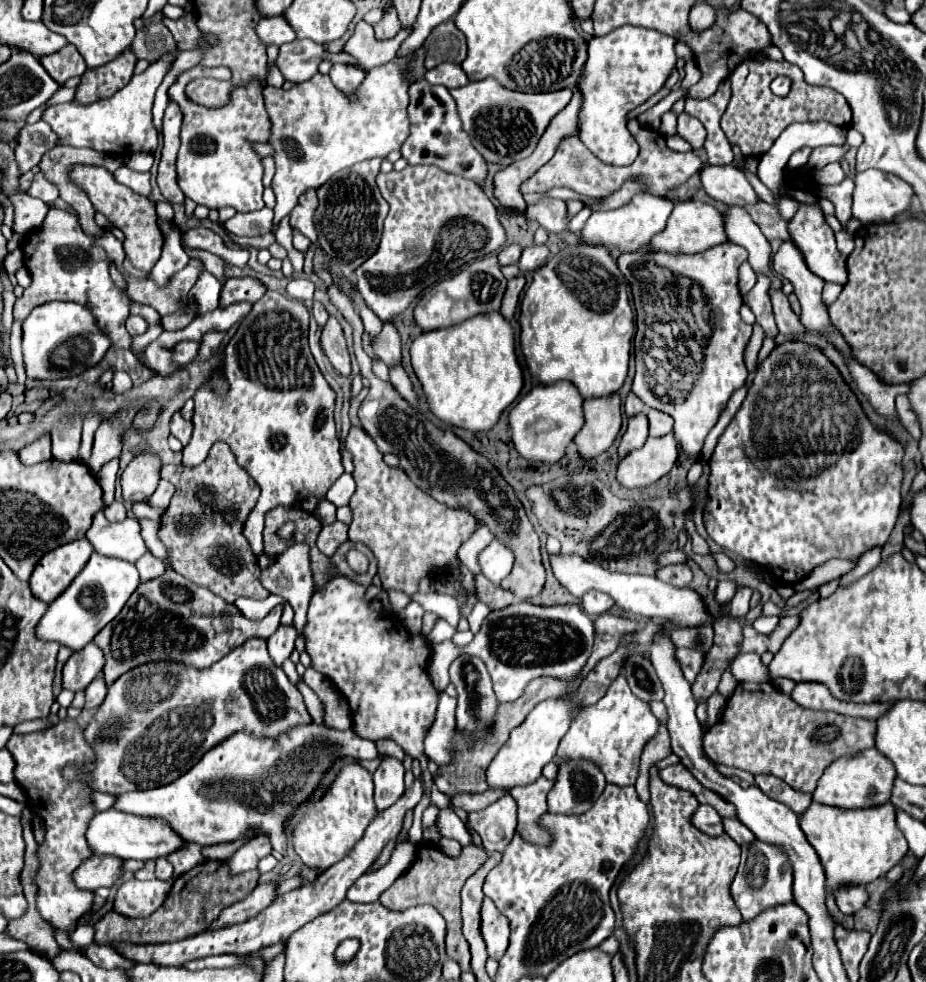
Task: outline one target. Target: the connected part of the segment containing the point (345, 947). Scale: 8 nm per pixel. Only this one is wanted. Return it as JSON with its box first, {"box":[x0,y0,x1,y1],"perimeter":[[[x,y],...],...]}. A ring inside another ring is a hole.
{"box":[335,940,359,964],"perimeter":[[[343,940],[335,950],[335,960],[339,960],[339,964],[347,962],[355,956],[357,950],[359,950],[359,940]]]}

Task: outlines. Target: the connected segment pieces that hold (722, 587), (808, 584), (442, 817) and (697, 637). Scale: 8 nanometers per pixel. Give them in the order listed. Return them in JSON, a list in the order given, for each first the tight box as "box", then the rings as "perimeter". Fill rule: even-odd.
[{"box":[715,580,735,604],"perimeter":[[[725,580],[725,582],[719,582],[717,584],[717,588],[715,588],[715,600],[719,602],[719,604],[723,604],[725,600],[731,600],[733,596],[735,596],[735,584],[733,582],[729,582],[729,580]]]},{"box":[795,560,855,592],"perimeter":[[[829,560],[829,562],[821,564],[819,568],[815,568],[805,580],[797,582],[795,584],[795,592],[803,592],[803,590],[817,588],[817,586],[829,582],[829,580],[835,580],[835,578],[847,574],[853,568],[855,568],[855,562],[853,560]]]},{"box":[437,808,472,846],"perimeter":[[[451,808],[439,810],[439,818],[437,818],[439,830],[443,836],[447,838],[455,838],[459,840],[462,846],[472,843],[472,837],[462,824],[462,820],[456,815]]]},{"box":[669,624,713,652],"perimeter":[[[709,624],[695,628],[675,628],[669,632],[669,640],[675,648],[695,648],[707,652],[713,644],[713,628]]]}]

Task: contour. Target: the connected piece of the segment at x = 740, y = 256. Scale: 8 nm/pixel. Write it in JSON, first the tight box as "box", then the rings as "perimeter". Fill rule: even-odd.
{"box":[619,242,751,456],"perimeter":[[[723,242],[717,244],[715,248],[709,248],[707,252],[699,252],[699,254],[669,254],[669,252],[651,252],[651,254],[642,254],[641,252],[624,253],[619,256],[619,266],[621,270],[627,270],[627,274],[631,272],[631,267],[637,262],[644,259],[655,262],[661,268],[671,270],[673,274],[681,274],[687,276],[691,280],[695,280],[701,290],[705,292],[705,296],[709,298],[709,308],[711,308],[711,322],[713,322],[713,334],[707,342],[704,358],[702,361],[703,370],[701,376],[697,378],[697,382],[693,384],[689,396],[685,398],[685,402],[677,404],[669,398],[669,402],[665,400],[665,392],[655,392],[649,388],[647,382],[647,368],[643,364],[643,360],[639,360],[637,364],[637,374],[633,380],[633,392],[649,406],[649,408],[657,408],[661,412],[667,412],[673,416],[675,420],[675,438],[679,440],[681,448],[685,450],[685,454],[689,456],[697,456],[703,448],[703,440],[709,434],[709,430],[717,424],[719,414],[723,412],[727,400],[731,398],[731,394],[741,388],[747,380],[747,368],[743,362],[743,350],[751,338],[751,326],[745,324],[739,316],[739,308],[741,308],[741,292],[739,292],[739,266],[747,260],[747,250],[733,244],[733,242]]]}

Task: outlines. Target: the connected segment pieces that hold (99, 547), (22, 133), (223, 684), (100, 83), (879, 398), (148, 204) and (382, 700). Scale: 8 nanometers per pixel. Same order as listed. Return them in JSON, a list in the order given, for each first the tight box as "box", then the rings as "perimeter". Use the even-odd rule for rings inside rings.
[{"box":[85,508,147,562],"perimeter":[[[103,508],[93,516],[93,524],[85,536],[93,544],[95,552],[103,556],[137,562],[143,552],[147,552],[147,546],[141,538],[139,520],[127,518],[123,522],[109,522],[103,516]]]},{"box":[15,120,57,174],"perimeter":[[[43,120],[23,126],[17,132],[17,146],[15,146],[15,158],[19,162],[21,174],[37,166],[41,156],[55,144],[57,144],[57,136],[55,132],[51,132],[49,124],[45,124]]]},{"box":[85,638,311,796],"perimeter":[[[263,638],[247,640],[247,644],[233,648],[225,658],[203,670],[171,664],[167,660],[139,666],[131,672],[125,672],[109,686],[105,702],[99,706],[95,718],[85,730],[87,742],[97,752],[97,766],[93,770],[91,786],[113,796],[131,790],[157,788],[177,780],[193,764],[197,764],[197,760],[209,748],[233,732],[243,730],[255,736],[279,736],[283,730],[307,722],[311,722],[311,716],[307,714],[301,692],[271,660],[267,642]]]},{"box":[75,50,137,104],"perimeter":[[[127,50],[121,56],[117,56],[113,62],[101,68],[95,68],[95,70],[87,70],[81,78],[75,100],[79,104],[91,104],[101,98],[113,96],[117,90],[121,90],[131,80],[135,62],[137,58],[133,50]]]},{"box":[845,356,909,418],"perimeter":[[[845,356],[845,362],[857,382],[857,386],[861,388],[861,392],[869,398],[869,402],[873,404],[873,408],[879,414],[885,414],[889,418],[895,418],[895,396],[897,394],[909,394],[909,386],[907,384],[899,384],[899,386],[889,386],[885,382],[879,382],[877,376],[865,368],[863,364],[859,364],[857,360]]]},{"box":[71,166,163,272],"perimeter":[[[75,166],[71,168],[71,178],[87,192],[89,200],[93,202],[95,210],[105,214],[113,226],[117,226],[123,234],[125,234],[125,254],[127,258],[133,262],[135,268],[149,272],[155,262],[161,256],[161,246],[163,246],[163,234],[159,230],[157,222],[157,214],[155,214],[155,204],[151,200],[147,200],[145,196],[135,194],[133,190],[129,190],[127,186],[119,184],[113,174],[105,168],[97,168],[97,166]]]},{"box":[303,574,439,844],"perimeter":[[[341,574],[323,584],[311,598],[307,624],[303,628],[305,648],[311,656],[311,668],[329,678],[345,696],[353,712],[351,730],[355,730],[355,734],[371,742],[389,738],[397,742],[405,754],[421,762],[425,792],[413,809],[413,823],[408,832],[409,841],[417,844],[422,840],[422,814],[431,804],[434,781],[423,750],[423,740],[435,722],[439,702],[439,692],[427,674],[431,646],[423,634],[411,636],[397,614],[375,612],[371,600],[365,600],[365,590],[367,588],[359,582]]]}]

